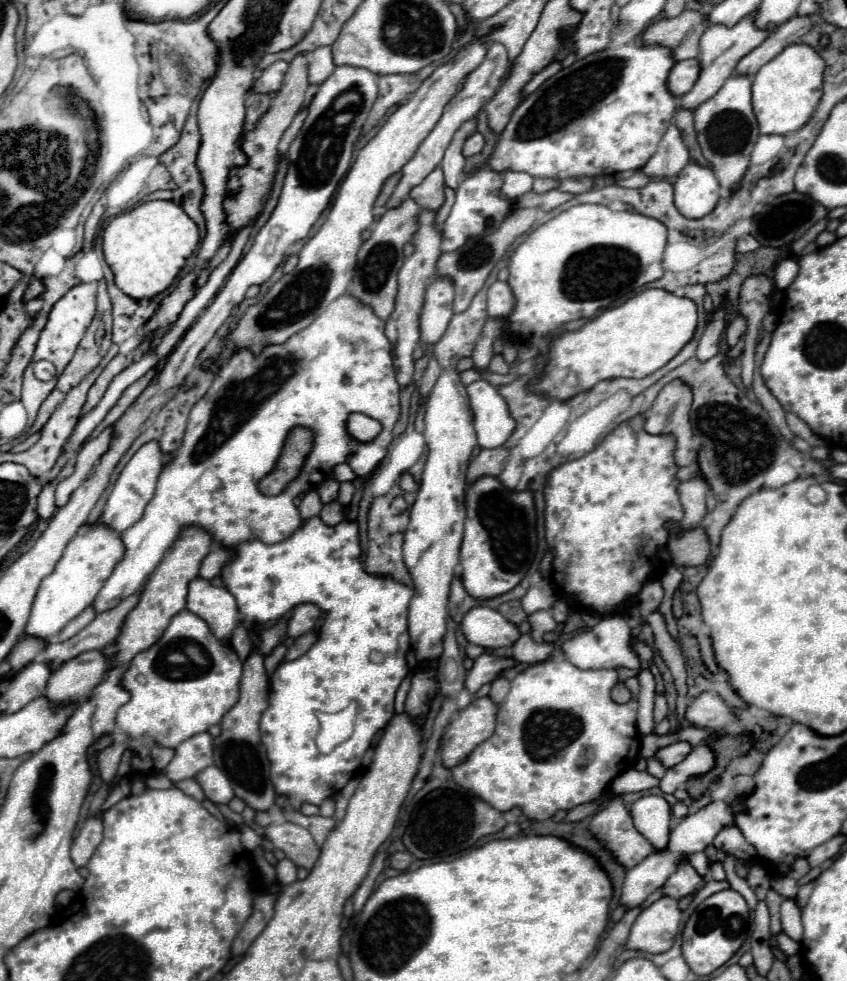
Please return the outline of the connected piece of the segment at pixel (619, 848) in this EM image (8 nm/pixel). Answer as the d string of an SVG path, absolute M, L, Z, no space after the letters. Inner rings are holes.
M614 796L600 812L594 814L590 830L626 868L636 866L654 852L654 846L634 828L620 796Z

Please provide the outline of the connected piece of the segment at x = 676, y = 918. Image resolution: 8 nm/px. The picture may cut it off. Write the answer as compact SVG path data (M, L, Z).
M662 896L636 918L626 948L642 950L650 954L660 954L672 948L674 936L678 934L682 920L682 910L676 898Z

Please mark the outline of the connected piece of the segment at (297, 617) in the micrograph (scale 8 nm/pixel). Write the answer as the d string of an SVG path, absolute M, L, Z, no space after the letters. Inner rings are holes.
M300 604L292 610L290 622L288 622L288 636L290 638L298 638L306 632L310 632L312 628L316 628L320 616L320 608L316 604Z

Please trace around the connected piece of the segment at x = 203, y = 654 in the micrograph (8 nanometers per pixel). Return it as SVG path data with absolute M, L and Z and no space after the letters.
M182 610L170 620L160 640L148 650L136 654L130 666L124 670L122 688L130 694L130 700L118 708L116 726L132 738L146 738L158 746L176 748L180 742L194 734L206 732L210 726L222 720L228 708L232 708L232 704L236 704L240 698L240 676L242 660L232 650L230 642L216 638L204 620L188 610Z

